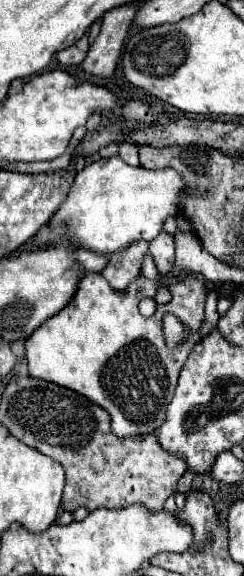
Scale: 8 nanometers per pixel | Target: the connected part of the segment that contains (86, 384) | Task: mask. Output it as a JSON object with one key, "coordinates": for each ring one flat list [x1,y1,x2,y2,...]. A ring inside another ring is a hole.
{"coordinates":[[85,274,79,290,59,314,51,316,25,342,29,376,69,388,111,416,111,432,117,438,133,438,153,434,167,418,167,406,173,398,179,370,189,352,201,342,201,324,205,320,203,282,195,276,169,280,173,298,165,306,157,306,153,316,141,316,139,302,153,298,157,284,139,276,123,294,115,294,101,274],[163,314,175,314,189,330,183,346,167,346,163,336]]}

